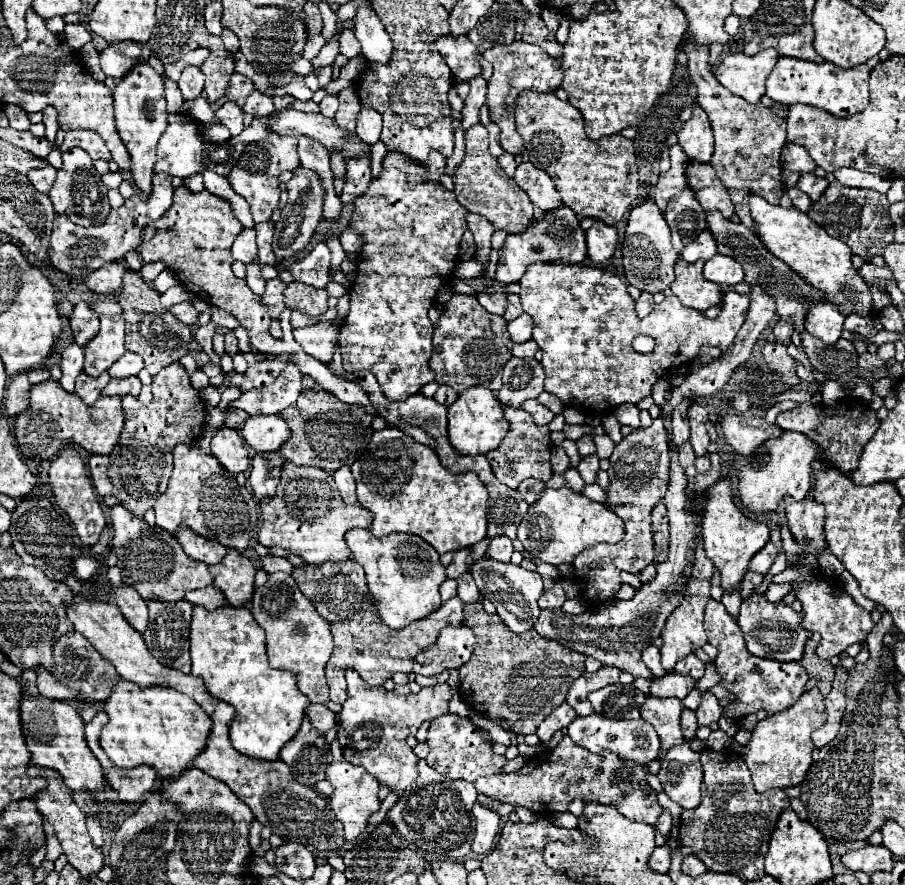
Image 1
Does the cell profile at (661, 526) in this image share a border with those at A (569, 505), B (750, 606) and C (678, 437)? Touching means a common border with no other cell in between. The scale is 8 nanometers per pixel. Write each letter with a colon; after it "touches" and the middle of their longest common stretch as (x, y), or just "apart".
A: apart
B: apart
C: apart

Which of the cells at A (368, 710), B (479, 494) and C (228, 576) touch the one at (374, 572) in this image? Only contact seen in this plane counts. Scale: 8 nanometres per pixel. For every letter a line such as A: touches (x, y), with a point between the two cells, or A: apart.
A: apart
B: touches (376, 535)
C: apart

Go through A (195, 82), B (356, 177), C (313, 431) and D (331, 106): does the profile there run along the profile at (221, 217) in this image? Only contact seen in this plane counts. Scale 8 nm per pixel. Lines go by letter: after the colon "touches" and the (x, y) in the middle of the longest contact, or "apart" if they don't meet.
A: apart
B: apart
C: touches (344, 401)
D: apart

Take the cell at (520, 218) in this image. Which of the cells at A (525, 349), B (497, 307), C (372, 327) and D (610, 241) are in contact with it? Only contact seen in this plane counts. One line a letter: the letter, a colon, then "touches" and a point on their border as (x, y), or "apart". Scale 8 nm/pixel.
A: apart
B: apart
C: touches (460, 203)
D: apart

